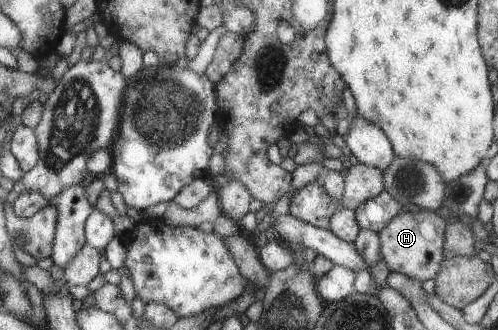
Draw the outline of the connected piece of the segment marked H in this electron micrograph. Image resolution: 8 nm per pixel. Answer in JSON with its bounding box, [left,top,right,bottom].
[379,210,445,283]

